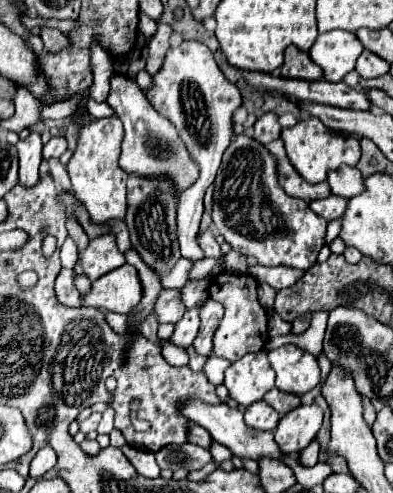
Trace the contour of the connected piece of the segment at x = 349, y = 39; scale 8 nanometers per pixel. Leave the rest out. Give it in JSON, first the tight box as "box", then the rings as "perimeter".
{"box":[310,31,364,81],"perimeter":[[[328,31],[322,33],[310,49],[310,57],[322,67],[326,81],[342,81],[356,65],[356,59],[364,51],[362,43],[354,33]]]}

